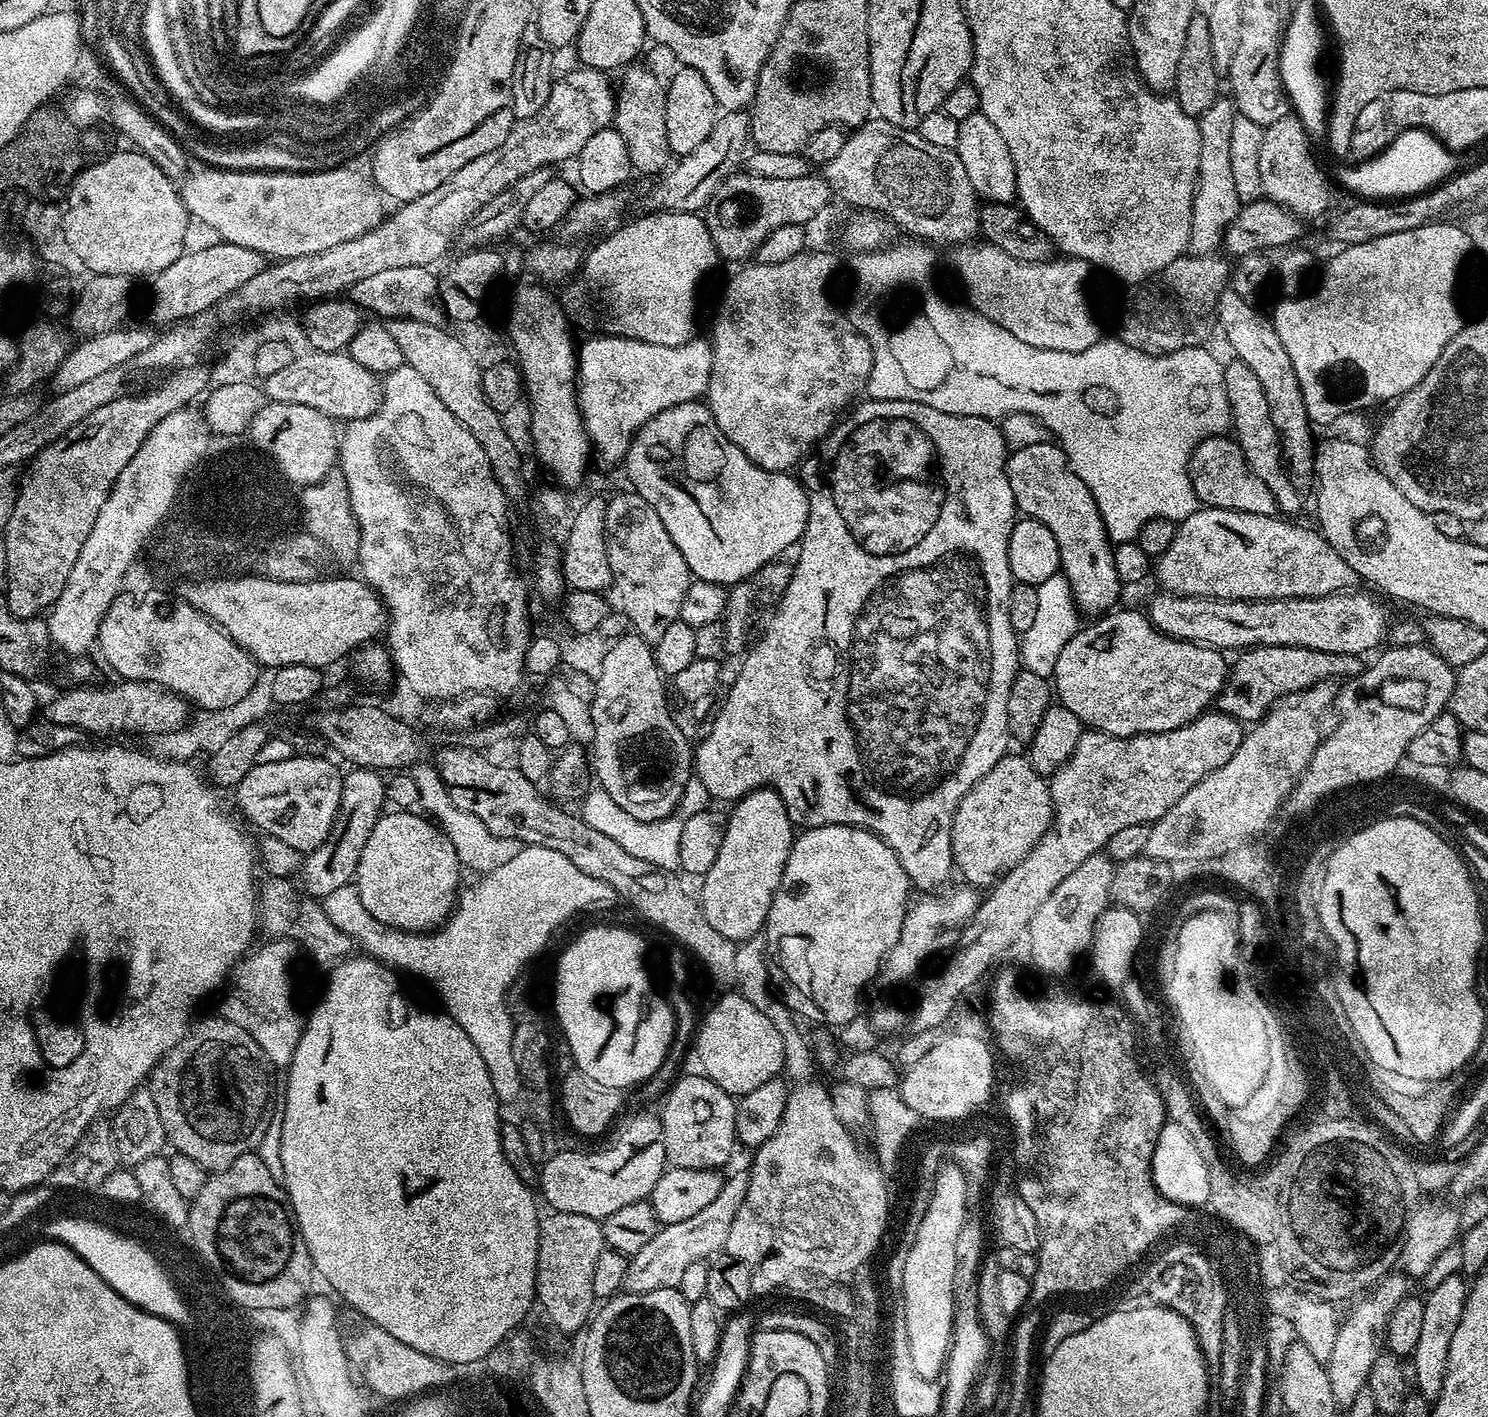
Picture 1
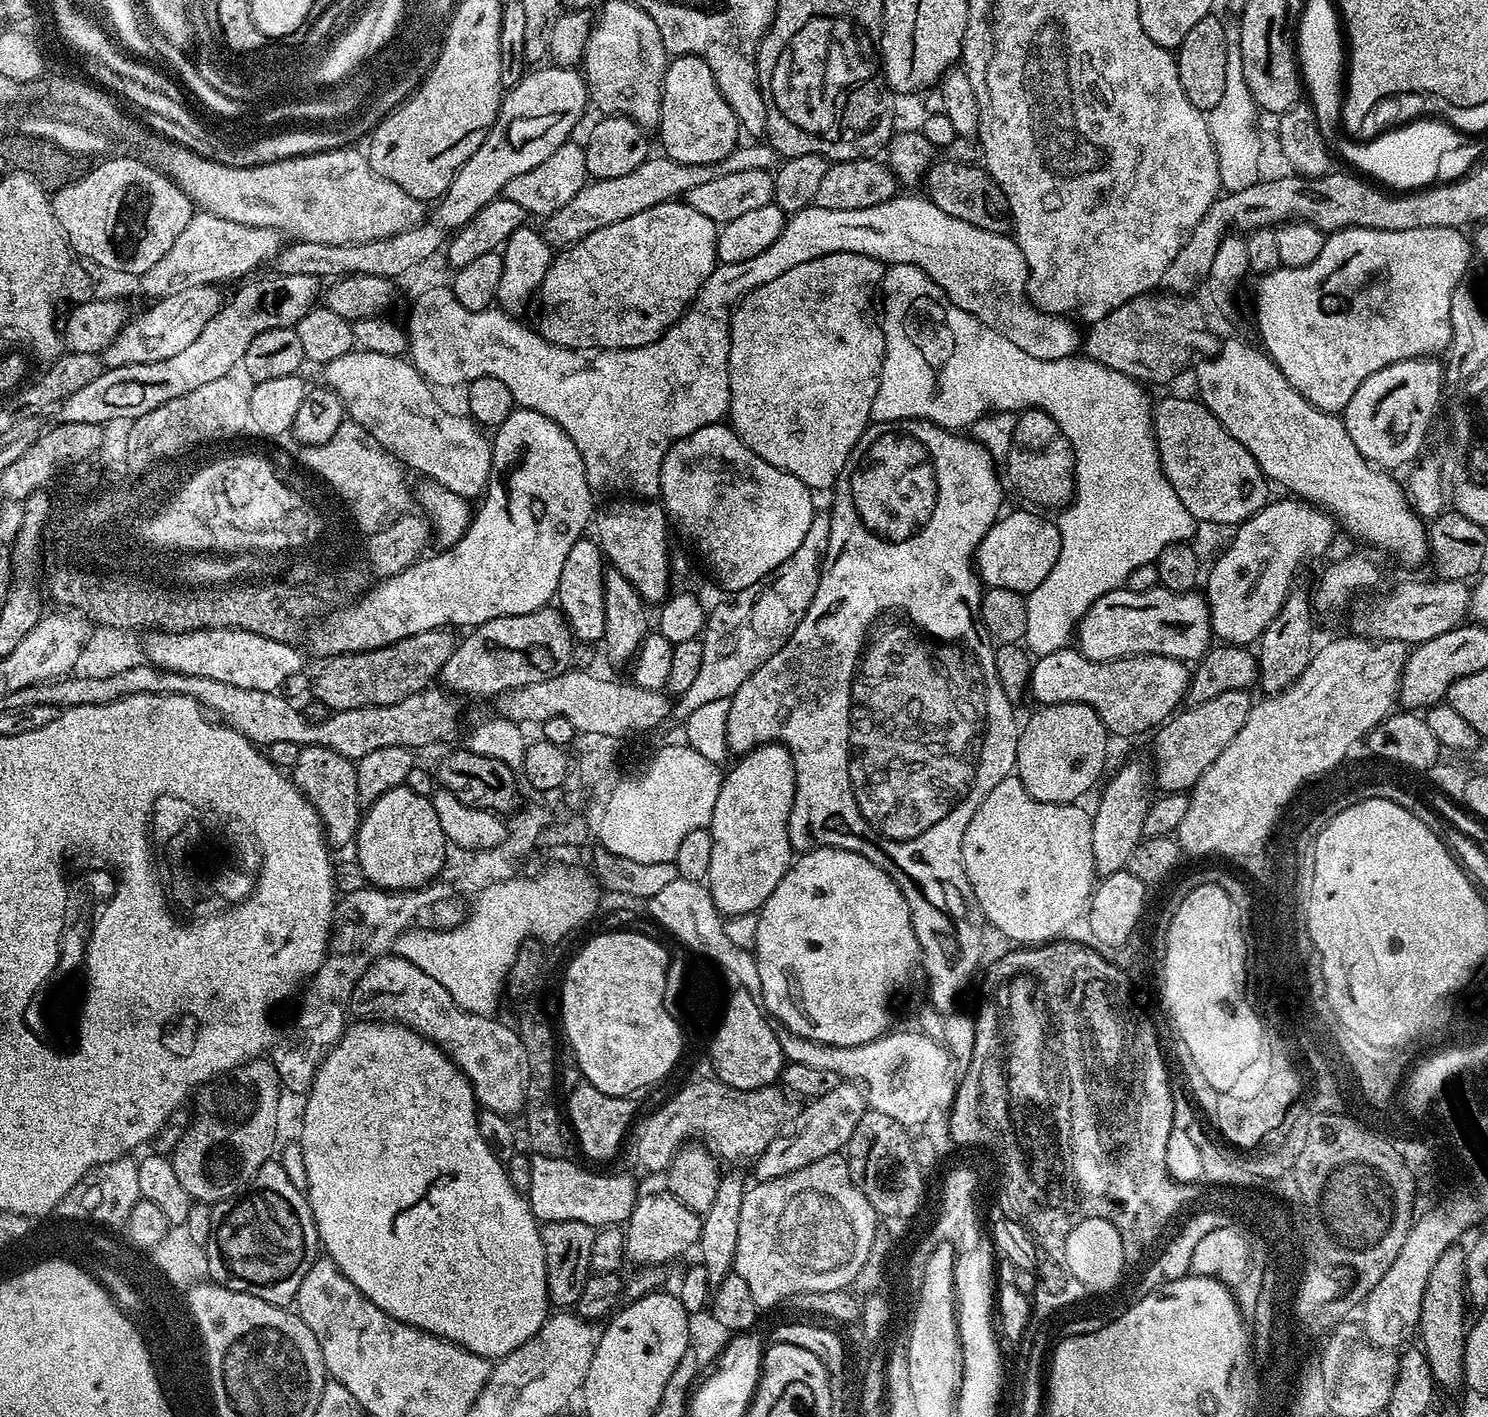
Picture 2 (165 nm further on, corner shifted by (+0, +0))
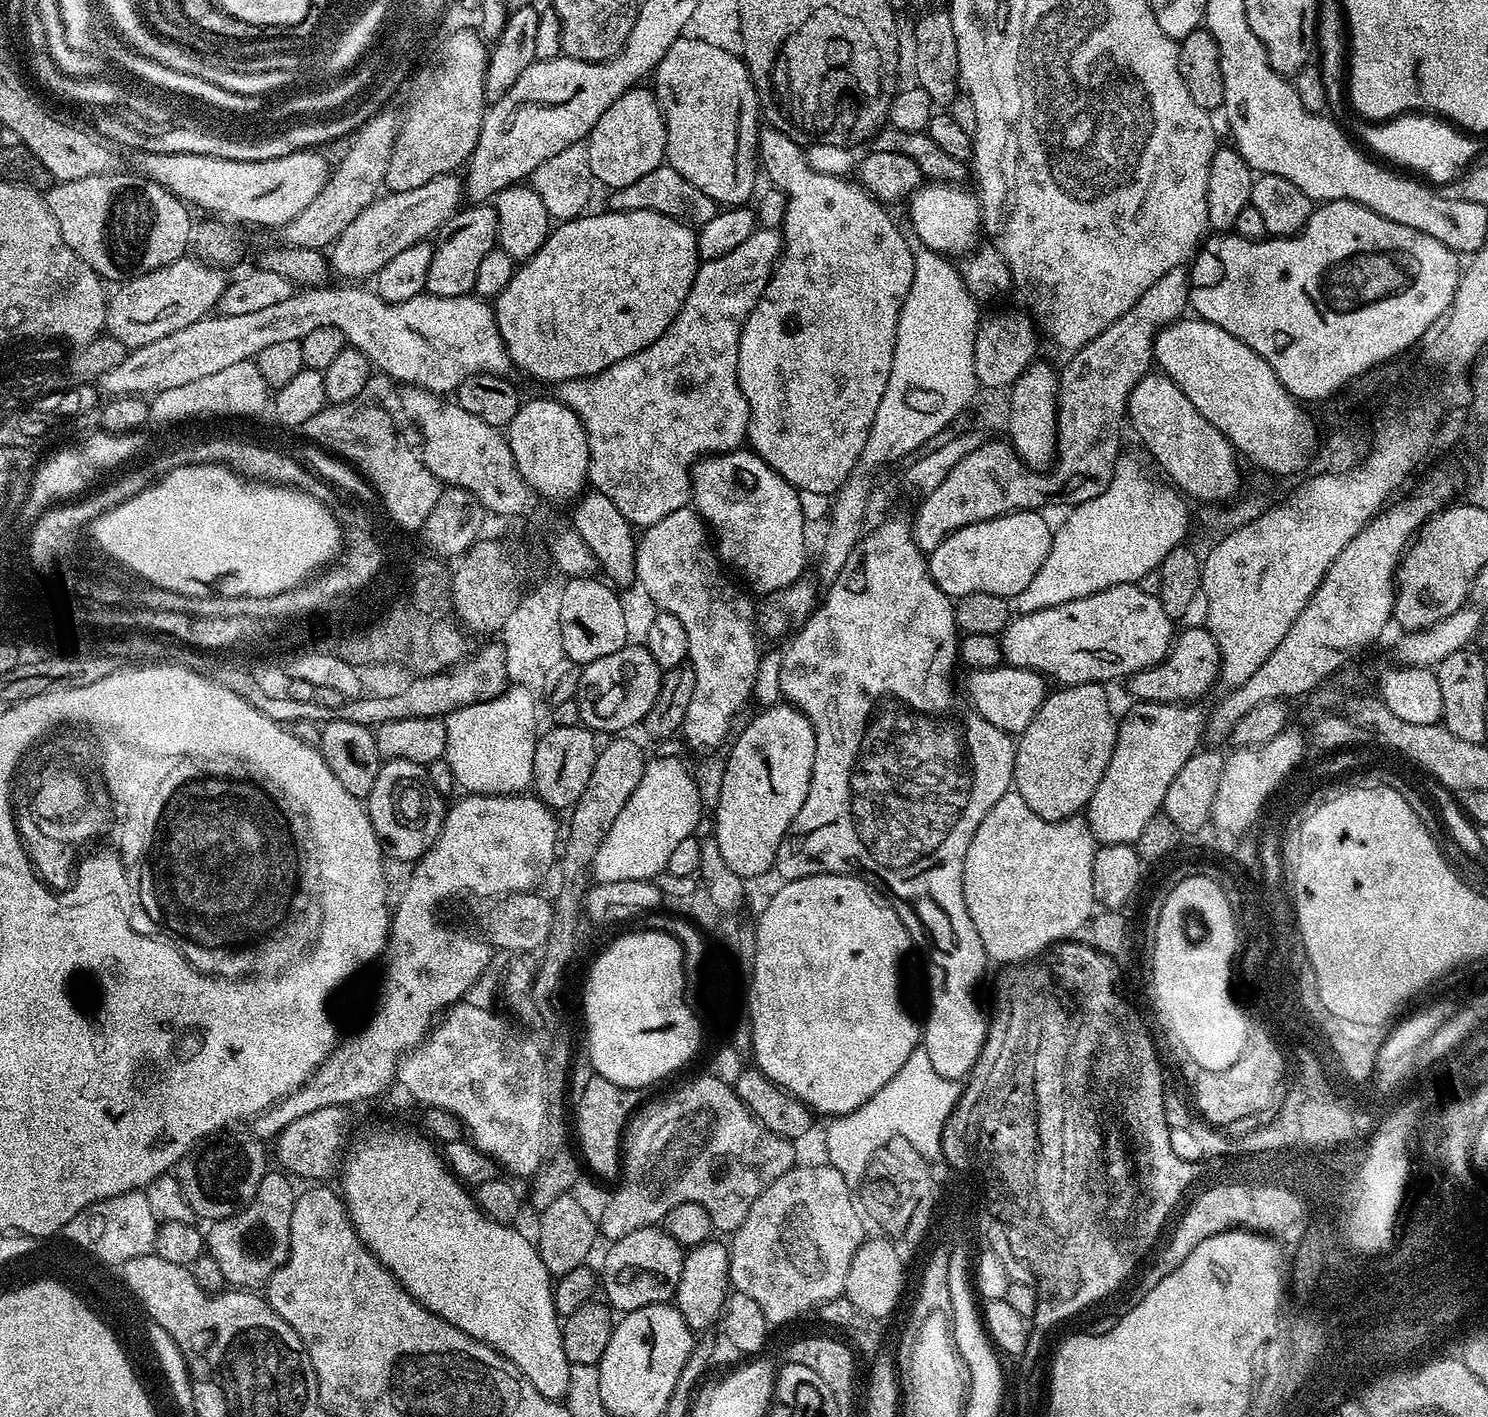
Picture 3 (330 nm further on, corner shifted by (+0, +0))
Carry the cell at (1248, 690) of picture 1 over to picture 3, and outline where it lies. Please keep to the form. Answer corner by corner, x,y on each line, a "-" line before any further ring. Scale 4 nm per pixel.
1185,627
1182,632
1181,636
1179,633
1173,639
1168,655
1161,664
1132,673
1127,684
1129,683
1129,690
1137,696
1137,701
1184,706
1189,702
1196,702
1199,696
1204,696
1211,690
1212,683
1217,683
1220,674
1220,651
1207,627

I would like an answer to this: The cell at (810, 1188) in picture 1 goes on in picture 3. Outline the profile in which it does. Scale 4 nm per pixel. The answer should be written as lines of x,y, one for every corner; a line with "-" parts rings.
828,1162
812,1164
809,1168
791,1168
758,1194
742,1226
731,1233
728,1253
731,1287
742,1294
750,1294
750,1298
762,1306
762,1314
766,1314
769,1325
788,1324
803,1312
819,1309
832,1300
832,1256
838,1256
838,1262
844,1264
846,1260
854,1262
854,1254
866,1239
866,1220
851,1190
843,1174

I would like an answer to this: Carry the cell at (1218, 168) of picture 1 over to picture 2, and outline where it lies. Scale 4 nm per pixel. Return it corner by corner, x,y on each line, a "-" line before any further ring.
1241,28
1236,29
1236,48
1226,48
1225,93
1213,110
1206,114
1207,128
1218,157
1221,187
1227,192
1237,192
1252,186
1260,179
1260,150
1262,142
1254,129
1258,109
1246,85
1242,65

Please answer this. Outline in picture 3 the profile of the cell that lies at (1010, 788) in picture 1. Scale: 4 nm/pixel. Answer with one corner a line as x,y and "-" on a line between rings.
1014,790
994,802
978,830
974,830
964,863
966,910
970,910
970,918
978,930
978,938
982,938
989,961
1004,964
1000,966
1031,961
1049,946
1075,937
1072,935
1087,925
1094,915
1092,871
1097,847
1087,819
1043,820

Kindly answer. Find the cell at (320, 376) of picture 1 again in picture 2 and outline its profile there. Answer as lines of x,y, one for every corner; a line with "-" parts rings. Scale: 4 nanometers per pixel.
353,350
323,365
323,383
340,395
351,423
361,424
405,469
421,472
433,484
440,484
465,498
483,497
492,469
492,441
467,415
455,416
440,405
433,385
404,356

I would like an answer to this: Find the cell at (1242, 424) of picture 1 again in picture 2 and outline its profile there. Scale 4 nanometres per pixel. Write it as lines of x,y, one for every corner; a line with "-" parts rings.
1301,586
1289,587
1286,602
1282,602
1282,610
1274,614
1270,626
1260,635
1258,641
1258,688
1264,694
1284,692
1310,666
1314,643
1312,644
1312,616
1314,604
1310,592

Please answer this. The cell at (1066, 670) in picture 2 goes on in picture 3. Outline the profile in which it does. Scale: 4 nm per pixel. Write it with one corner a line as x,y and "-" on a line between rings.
1001,666
981,672
969,671
967,675
968,681
964,684
965,690
968,691
967,703
986,722
1009,734
1022,733
1026,726
1030,726
1050,691
1045,677
1038,672
1030,671
1029,668

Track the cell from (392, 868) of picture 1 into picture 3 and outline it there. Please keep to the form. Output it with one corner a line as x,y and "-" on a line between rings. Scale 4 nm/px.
385,759
378,770
378,778
374,778
374,786
366,797
366,807
376,836
382,841
387,855
393,856
396,860
409,860
409,862
415,862
421,856
425,856
432,849
432,844
438,838
438,834
444,825
446,811
444,800
445,797
442,793
434,790
425,765
409,760

